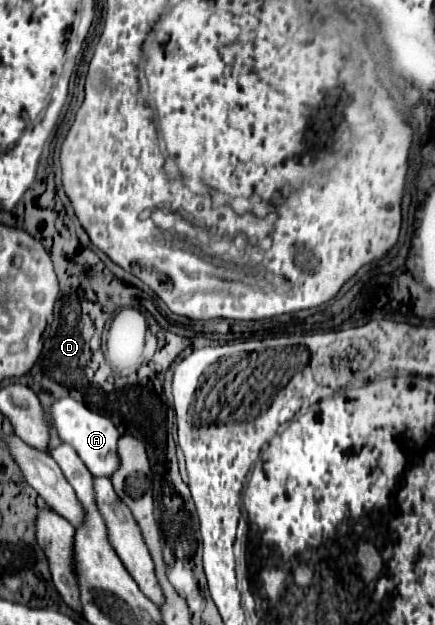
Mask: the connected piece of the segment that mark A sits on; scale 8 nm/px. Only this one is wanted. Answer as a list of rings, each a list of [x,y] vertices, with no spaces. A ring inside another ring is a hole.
[[[72,397],[58,399],[52,405],[52,421],[56,423],[56,431],[64,443],[70,443],[84,465],[90,469],[94,477],[112,477],[114,471],[120,467],[120,457],[118,457],[118,439],[120,433],[114,427],[114,423],[98,413],[92,413],[86,405],[74,401]]]

